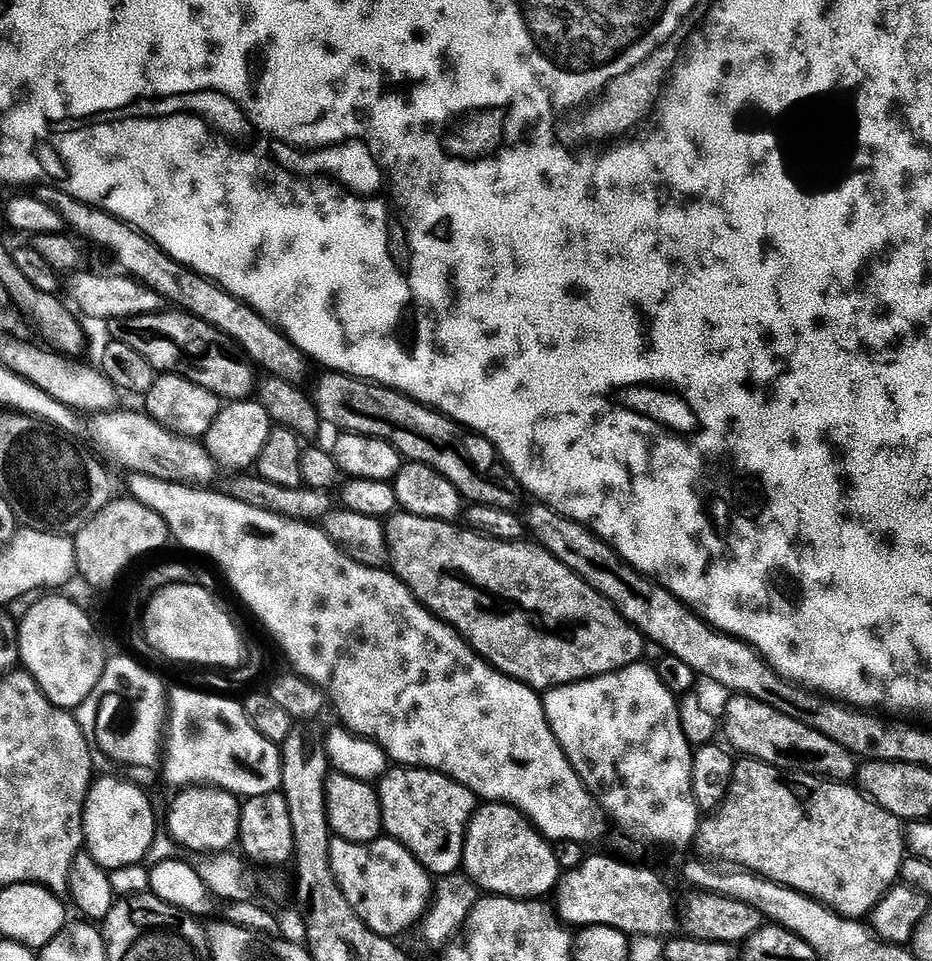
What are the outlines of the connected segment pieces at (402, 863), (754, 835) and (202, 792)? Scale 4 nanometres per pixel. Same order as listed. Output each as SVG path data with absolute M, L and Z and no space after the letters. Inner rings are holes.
M336 838L328 851L328 861L348 907L379 936L397 938L407 928L417 927L434 900L433 877L397 840L381 838L369 844L352 844Z
M737 759L733 772L732 788L728 792L727 800L707 818L701 819L700 828L696 831L695 851L700 851L705 856L701 856L705 861L716 862L712 860L722 860L730 863L728 864L730 866L739 866L745 871L755 873L767 880L772 880L776 884L798 890L802 894L809 896L811 900L816 900L818 903L826 905L832 912L837 912L839 916L849 920L860 920L871 913L872 909L876 907L876 903L891 888L897 887L900 880L900 867L906 859L902 822L894 814L882 810L882 806L878 806L874 801L869 800L860 791L859 787L853 786L851 783L833 782L827 778L804 779L808 780L791 780L785 769L775 768L774 765L767 764L761 760Z
M188 786L176 796L168 812L167 833L181 847L197 854L223 854L237 843L240 834L241 801L232 793L213 786Z

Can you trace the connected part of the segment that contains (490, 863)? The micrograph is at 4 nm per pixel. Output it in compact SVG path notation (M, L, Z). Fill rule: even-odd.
M484 802L476 809L464 843L462 872L481 893L535 901L559 885L562 869L555 847L511 804Z

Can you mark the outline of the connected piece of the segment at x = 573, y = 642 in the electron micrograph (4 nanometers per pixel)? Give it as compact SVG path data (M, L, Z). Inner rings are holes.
M405 515L403 519L404 524L402 521L396 520L392 525L389 523L386 528L388 539L392 543L390 548L391 571L395 572L400 581L408 585L417 600L433 616L443 620L446 624L451 624L467 640L476 655L487 660L497 672L505 672L512 679L520 680L530 688L547 690L561 688L563 684L574 684L577 680L591 680L594 676L604 676L607 672L617 672L620 668L629 668L631 664L641 663L646 641L640 635L639 630L630 622L626 622L626 618L622 618L622 614L602 594L598 594L598 590L594 590L585 580L578 578L578 574L574 574L574 570L570 570L570 566L563 564L554 553L547 552L544 545L524 540L494 540L490 536L471 530L458 534L458 526L447 520L431 520L410 515Z

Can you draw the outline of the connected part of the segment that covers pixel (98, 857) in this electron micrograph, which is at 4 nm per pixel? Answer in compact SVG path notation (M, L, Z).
M100 777L89 789L84 804L85 849L104 869L141 863L158 833L149 798L136 786L116 778Z

